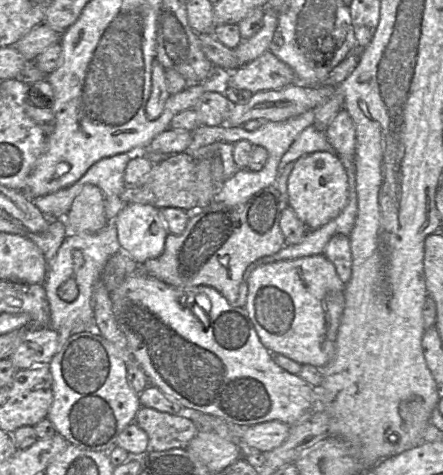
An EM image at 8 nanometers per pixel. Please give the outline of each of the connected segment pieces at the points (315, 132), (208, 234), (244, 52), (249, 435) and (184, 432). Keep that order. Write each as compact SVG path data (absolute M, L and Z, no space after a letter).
M311 125L296 137L282 156L278 165L278 176L288 163L295 162L306 154L318 151L335 152L333 146L328 141L325 131L321 131L315 125Z
M276 183L257 191L238 206L227 206L213 200L190 214L181 234L168 234L159 257L139 266L143 266L148 275L171 286L213 287L233 306L238 306L239 287L247 267L259 258L274 255L285 246L280 218L287 206Z
M265 8L261 29L251 38L242 40L234 49L239 67L269 51L277 24L278 20L275 12L269 8Z
M269 421L248 426L242 443L249 449L267 453L279 447L288 437L290 425L281 421Z
M141 406L135 421L148 435L149 450L153 451L186 449L199 432L198 426L186 415L159 412L145 406Z

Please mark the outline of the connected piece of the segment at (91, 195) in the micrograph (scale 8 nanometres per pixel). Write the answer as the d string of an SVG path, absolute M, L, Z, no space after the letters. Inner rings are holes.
M92 184L84 185L67 215L57 220L63 220L67 236L93 234L102 230L109 221L105 215L101 189Z

